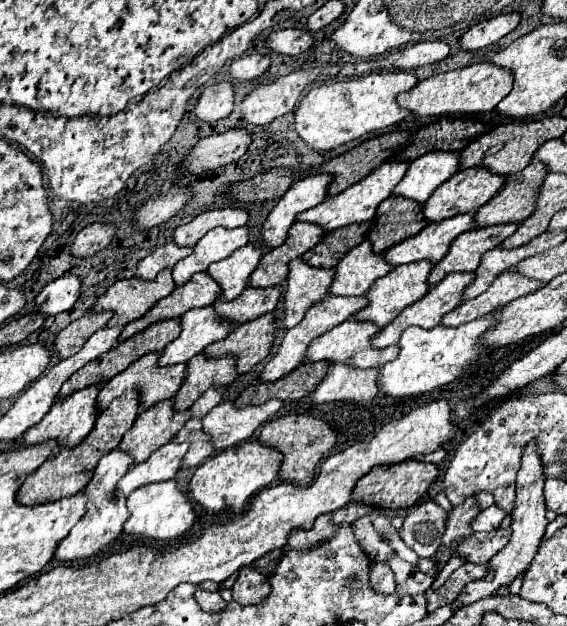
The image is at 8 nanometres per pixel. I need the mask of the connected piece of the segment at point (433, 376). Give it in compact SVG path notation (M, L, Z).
M481 317L461 327L441 327L441 325L433 329L409 327L407 331L401 333L397 359L391 363L385 363L379 369L379 375L377 375L379 393L385 397L399 399L399 397L427 393L455 381L469 363L475 363L479 359L479 353L485 349L479 343L479 337L491 325L493 325L491 317Z

